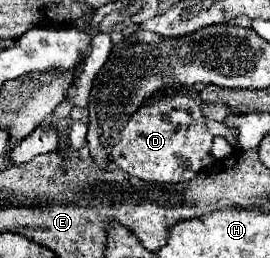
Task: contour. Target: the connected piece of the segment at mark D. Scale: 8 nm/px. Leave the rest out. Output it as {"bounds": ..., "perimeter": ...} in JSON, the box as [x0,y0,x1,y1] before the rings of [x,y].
{"bounds":[109,93,213,183],"perimeter":[[[173,93],[157,105],[141,107],[121,131],[121,141],[109,155],[123,171],[151,183],[181,183],[193,179],[201,169],[201,159],[209,155],[213,135],[205,125],[205,117],[195,99]]]}

